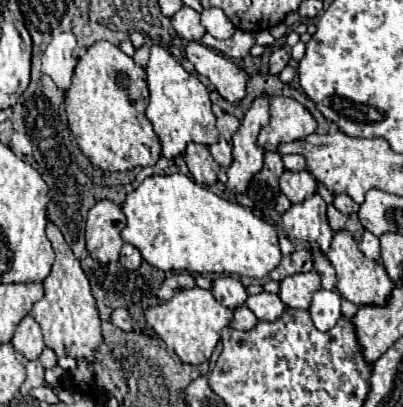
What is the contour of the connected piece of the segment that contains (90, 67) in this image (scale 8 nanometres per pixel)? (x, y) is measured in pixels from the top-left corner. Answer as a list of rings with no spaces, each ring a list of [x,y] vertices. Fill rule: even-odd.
[[[106,40],[90,46],[78,60],[72,86],[66,92],[66,116],[78,148],[94,166],[124,172],[158,162],[162,146],[144,116],[148,106],[148,84],[144,78],[144,68],[136,66],[130,56]]]

